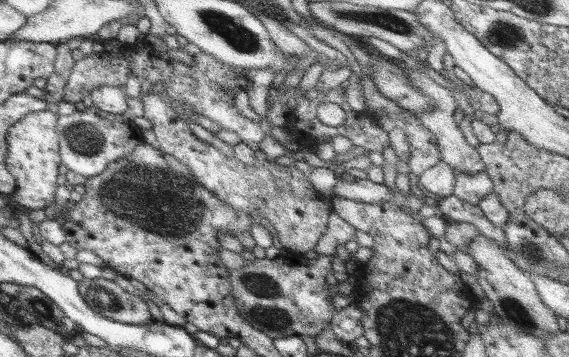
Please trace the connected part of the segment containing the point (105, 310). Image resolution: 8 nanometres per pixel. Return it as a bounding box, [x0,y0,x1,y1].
[77,278,153,326]

